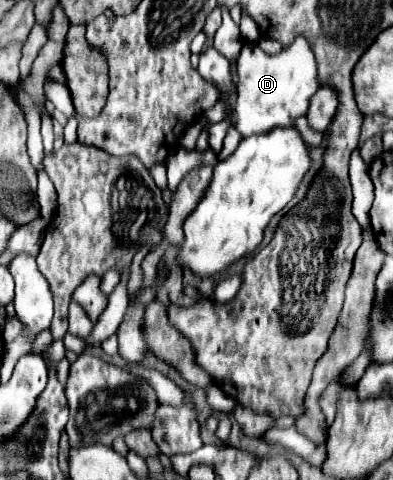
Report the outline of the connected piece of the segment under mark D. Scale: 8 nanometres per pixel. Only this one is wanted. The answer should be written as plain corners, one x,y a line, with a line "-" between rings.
297,37
283,53
267,55
255,43
245,43
237,59
239,93
235,99
235,127
243,137
269,133
275,127
291,127
309,109
309,99
319,89
317,61
305,37

